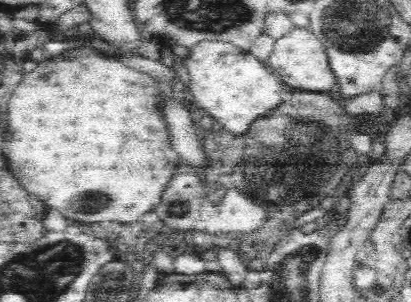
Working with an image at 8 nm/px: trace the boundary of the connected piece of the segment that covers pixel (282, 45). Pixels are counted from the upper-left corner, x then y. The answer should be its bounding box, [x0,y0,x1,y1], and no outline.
[266,26,336,94]

